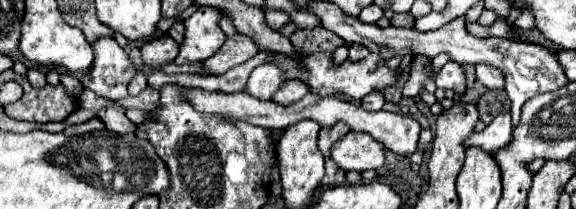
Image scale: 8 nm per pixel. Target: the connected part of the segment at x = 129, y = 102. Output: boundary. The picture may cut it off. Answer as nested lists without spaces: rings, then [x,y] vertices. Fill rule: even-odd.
[[[148,87],[137,96],[126,96],[117,103],[127,109],[141,109],[153,111],[160,107],[160,93],[158,90]]]

